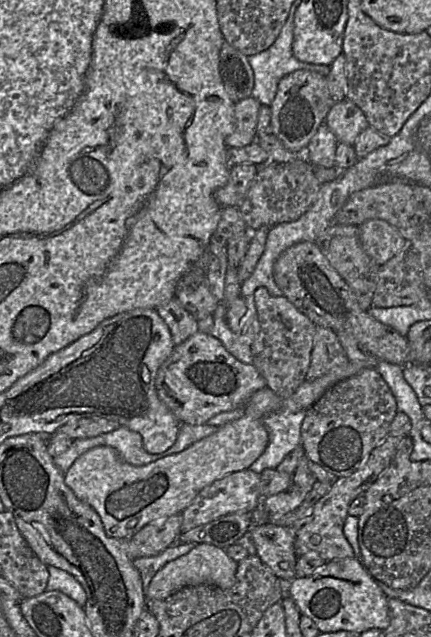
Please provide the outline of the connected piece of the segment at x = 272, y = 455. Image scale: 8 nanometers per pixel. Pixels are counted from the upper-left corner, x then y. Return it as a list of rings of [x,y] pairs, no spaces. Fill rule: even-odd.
[[[279,410],[267,414],[263,422],[268,431],[268,445],[249,470],[260,474],[266,469],[275,469],[298,447],[301,443],[301,425],[304,417],[305,411]]]

